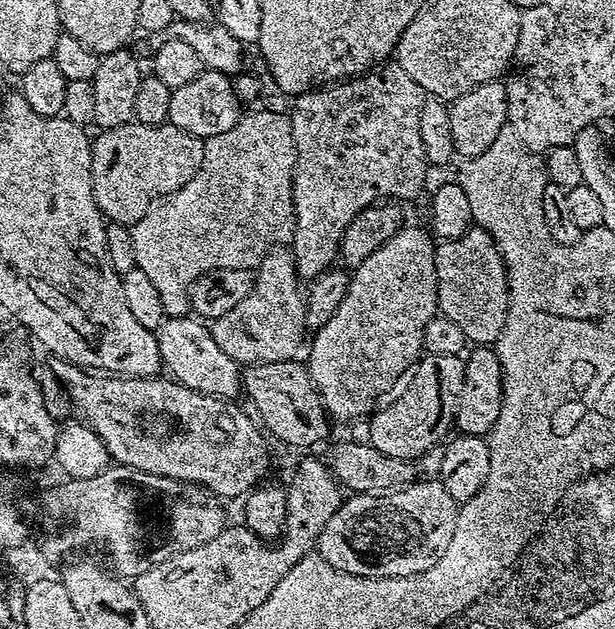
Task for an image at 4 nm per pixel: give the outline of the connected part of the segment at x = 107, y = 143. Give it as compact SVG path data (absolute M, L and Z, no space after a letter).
M129 122L120 127L108 127L98 132L91 144L91 184L97 209L104 220L124 225L134 225L150 213L151 208L184 187L201 169L205 157L203 140L185 129L177 129L171 122L161 125L145 125Z

